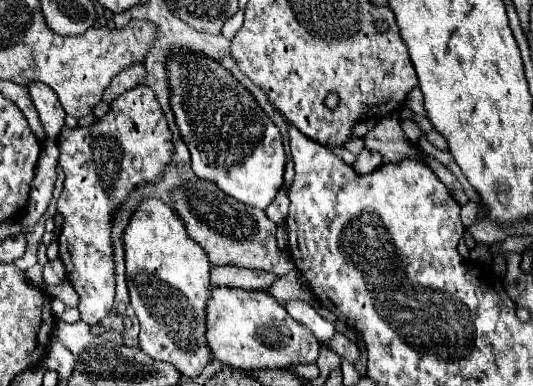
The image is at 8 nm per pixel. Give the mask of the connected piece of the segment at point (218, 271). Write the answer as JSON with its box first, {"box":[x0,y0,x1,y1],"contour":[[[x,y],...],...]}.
{"box":[211,266,277,292],"contour":[[[237,266],[211,268],[211,282],[215,286],[229,286],[229,288],[241,288],[241,290],[269,292],[269,288],[271,288],[271,284],[275,280],[277,280],[275,274],[257,272],[257,270],[245,270],[245,268],[237,268]]]}

